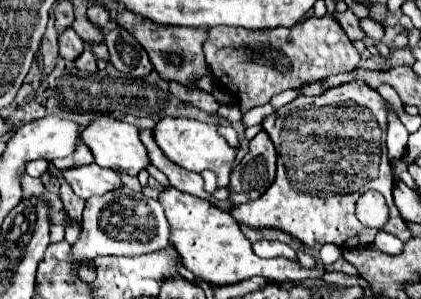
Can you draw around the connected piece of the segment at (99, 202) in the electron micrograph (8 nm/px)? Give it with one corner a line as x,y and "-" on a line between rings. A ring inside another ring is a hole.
121,188
119,192
107,192
107,196
93,196
87,200
83,210
83,230
79,234
79,240
71,244
71,252
69,252
73,262
95,260
97,256
141,256
141,254
157,252
169,246
169,222
167,222
163,206
145,196
131,198
125,192
131,192
131,190

